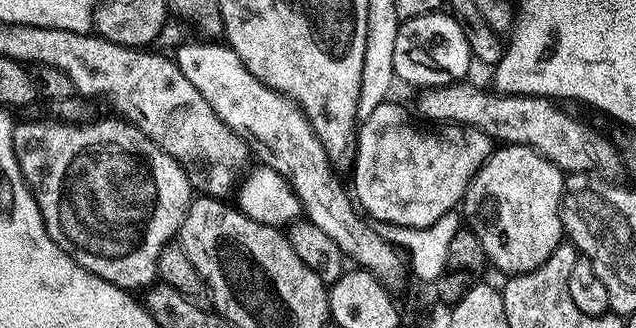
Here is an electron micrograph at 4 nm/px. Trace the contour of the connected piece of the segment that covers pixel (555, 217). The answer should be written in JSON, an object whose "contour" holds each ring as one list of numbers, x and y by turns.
{"contour":[[502,144,494,148,488,159,479,167,465,192,463,217,468,228,479,235,488,264,502,269,505,275,526,273,551,255,555,247,562,244,563,226,561,224,561,194,565,188,565,177,561,170,553,166,543,155,525,145]]}

